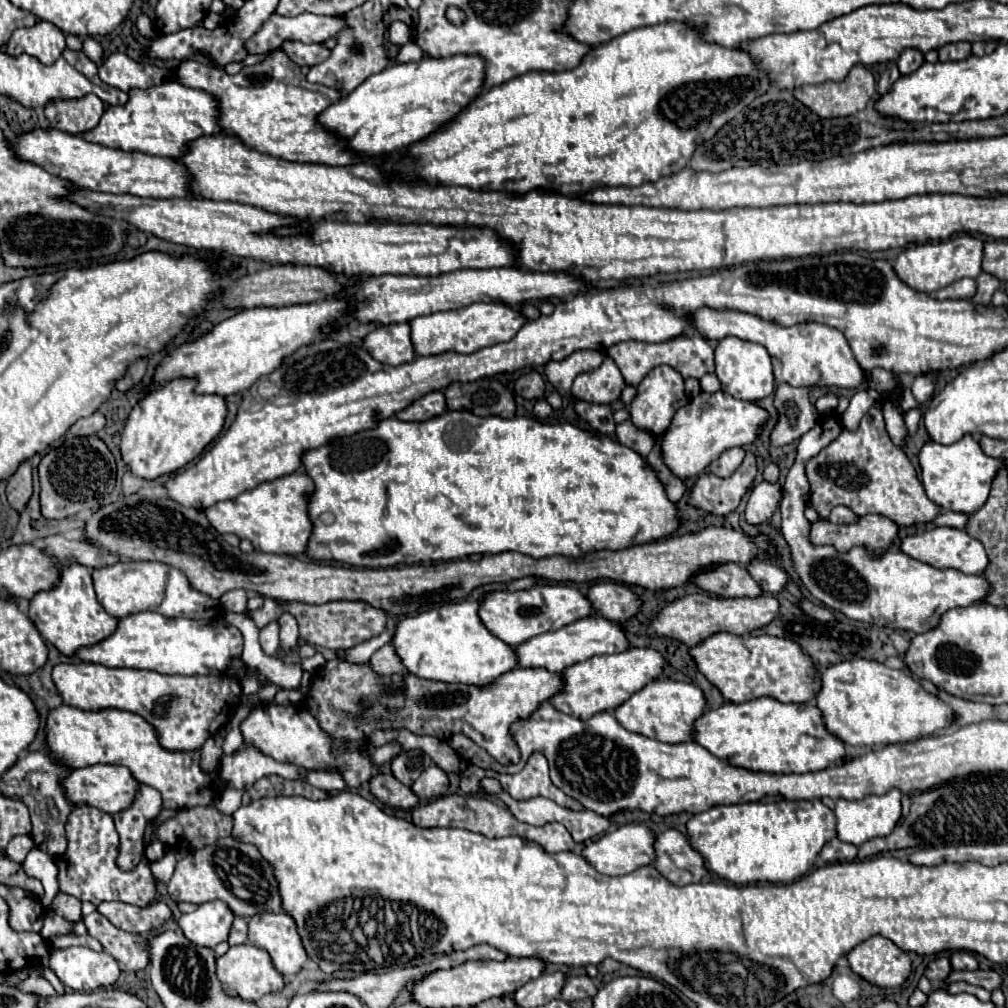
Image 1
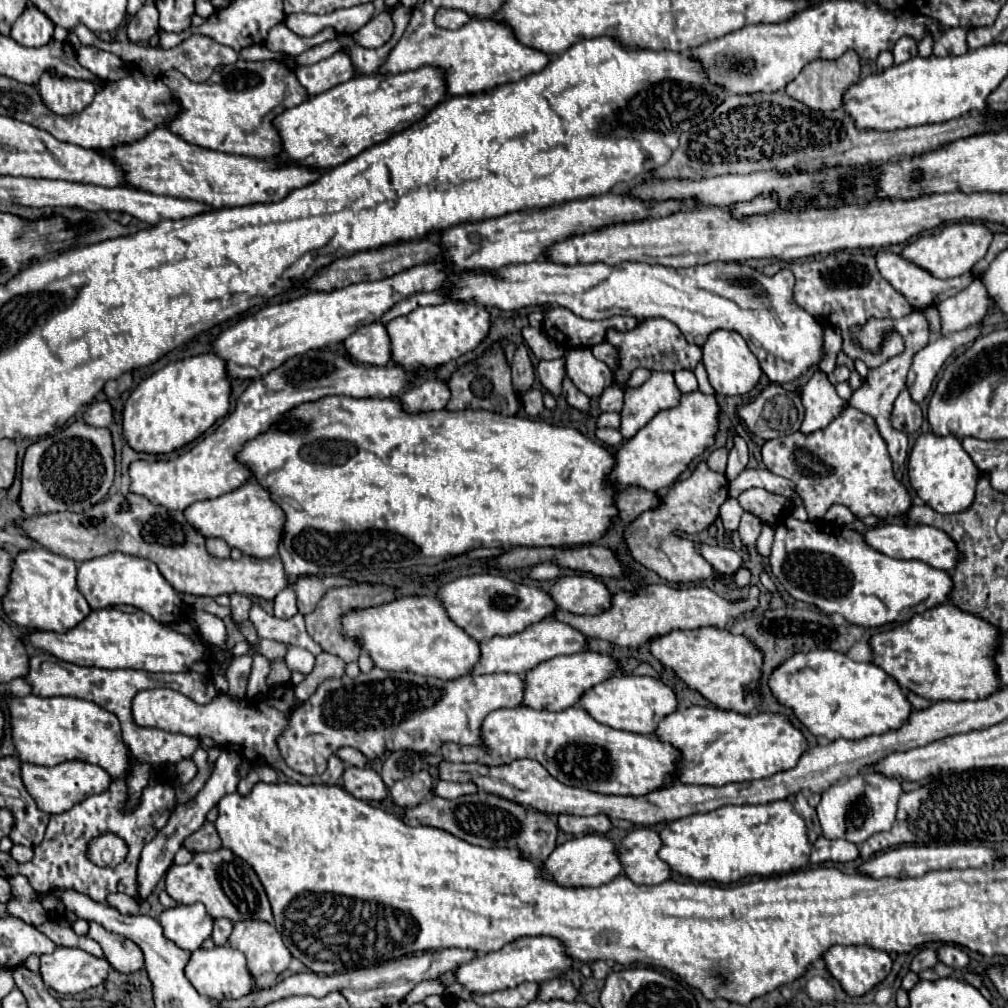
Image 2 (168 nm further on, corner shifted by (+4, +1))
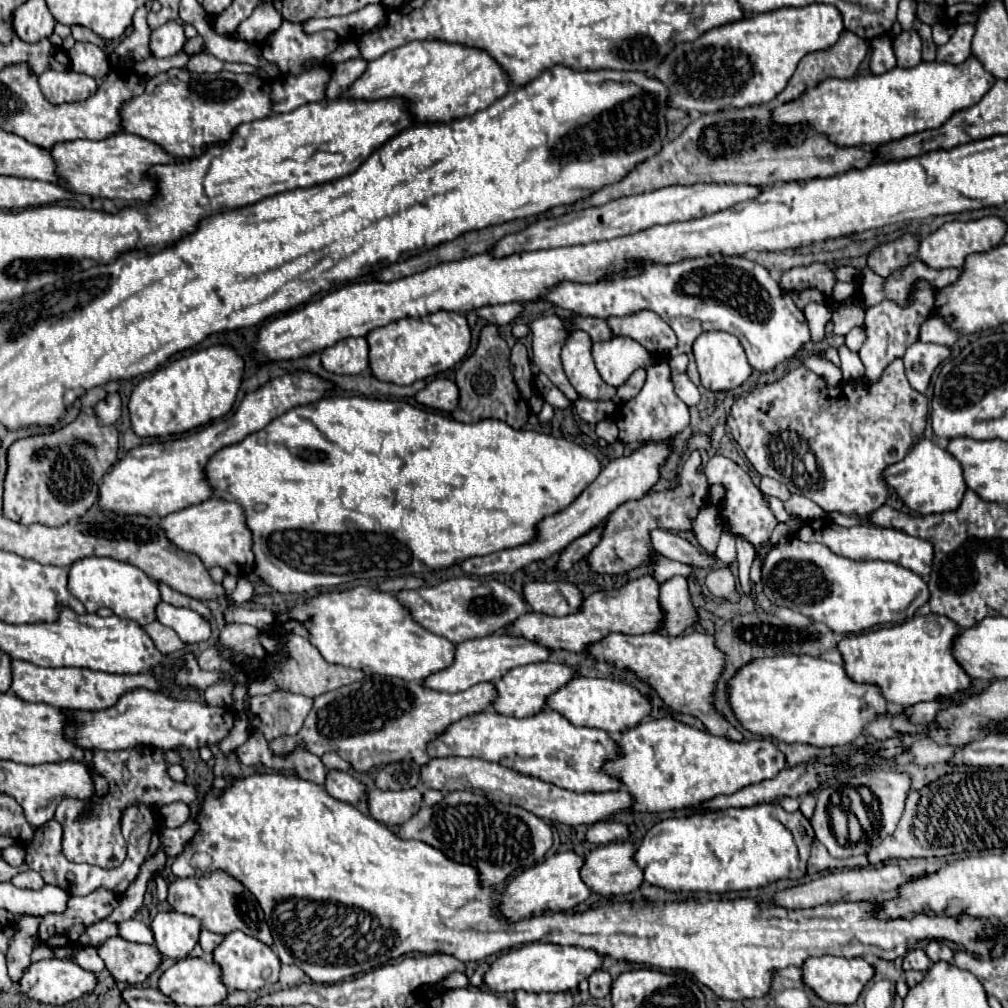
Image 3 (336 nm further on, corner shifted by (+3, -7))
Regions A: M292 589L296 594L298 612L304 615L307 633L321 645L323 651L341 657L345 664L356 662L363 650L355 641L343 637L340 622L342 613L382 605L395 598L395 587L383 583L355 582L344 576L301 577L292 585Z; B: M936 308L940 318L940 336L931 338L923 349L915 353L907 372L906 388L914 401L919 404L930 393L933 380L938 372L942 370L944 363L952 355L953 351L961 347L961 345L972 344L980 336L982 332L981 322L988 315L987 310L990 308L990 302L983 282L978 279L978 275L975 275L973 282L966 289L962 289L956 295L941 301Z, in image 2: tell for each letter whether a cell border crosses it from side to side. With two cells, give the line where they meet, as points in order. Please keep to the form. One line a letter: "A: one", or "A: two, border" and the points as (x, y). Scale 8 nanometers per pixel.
A: two, border (355, 582), (341, 586), (332, 586), (318, 600), (314, 608), (304, 615)
B: two, border (980, 323), (960, 330), (940, 336)

